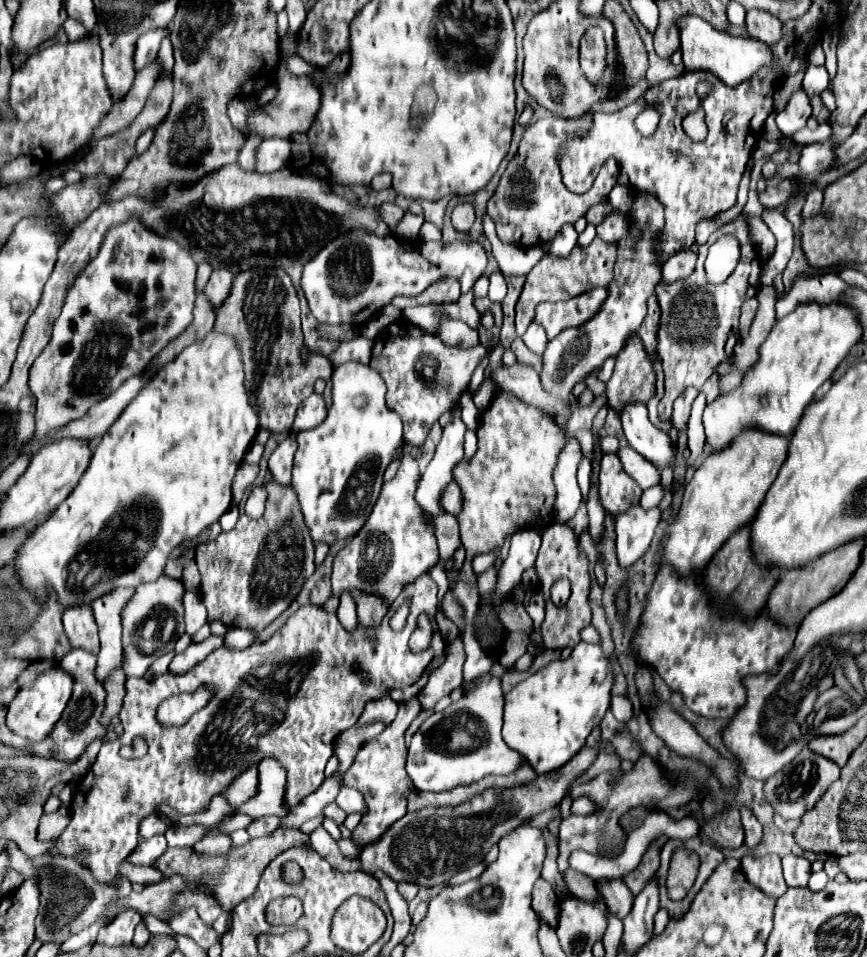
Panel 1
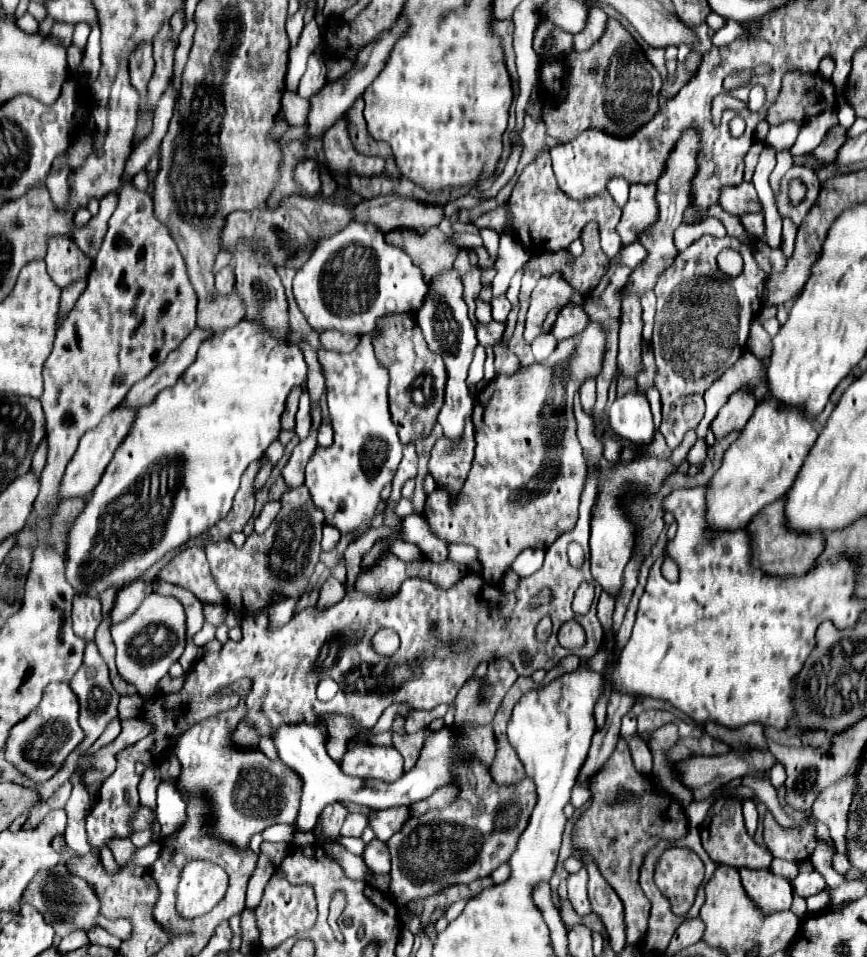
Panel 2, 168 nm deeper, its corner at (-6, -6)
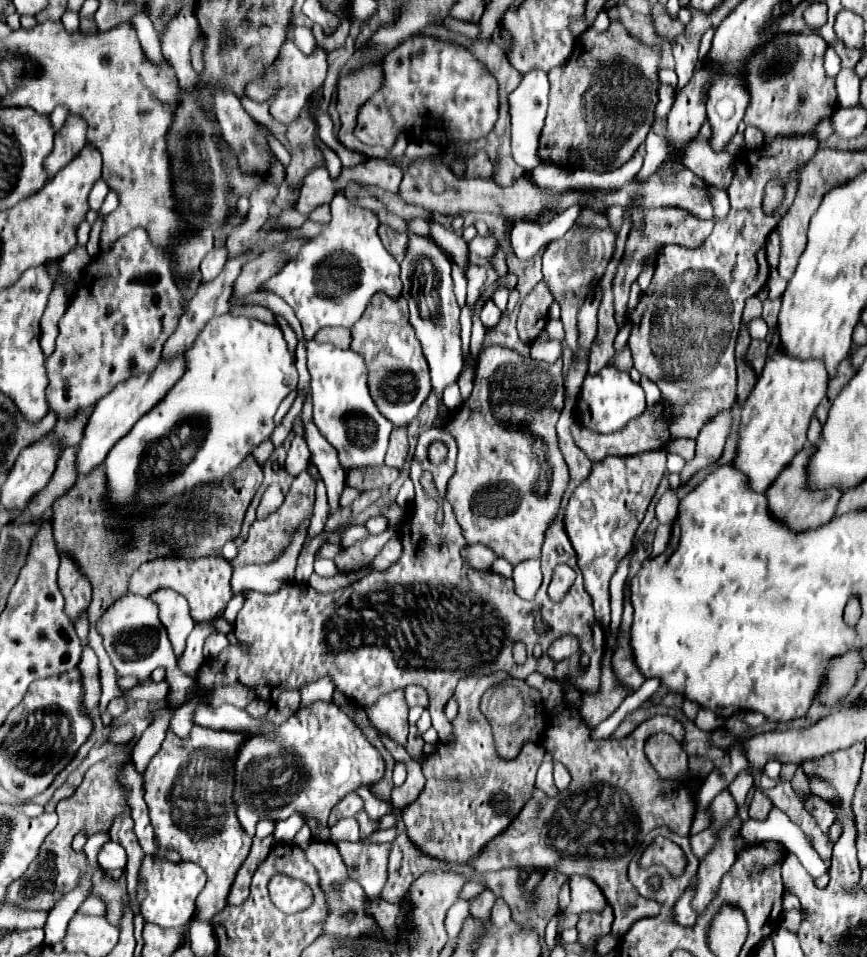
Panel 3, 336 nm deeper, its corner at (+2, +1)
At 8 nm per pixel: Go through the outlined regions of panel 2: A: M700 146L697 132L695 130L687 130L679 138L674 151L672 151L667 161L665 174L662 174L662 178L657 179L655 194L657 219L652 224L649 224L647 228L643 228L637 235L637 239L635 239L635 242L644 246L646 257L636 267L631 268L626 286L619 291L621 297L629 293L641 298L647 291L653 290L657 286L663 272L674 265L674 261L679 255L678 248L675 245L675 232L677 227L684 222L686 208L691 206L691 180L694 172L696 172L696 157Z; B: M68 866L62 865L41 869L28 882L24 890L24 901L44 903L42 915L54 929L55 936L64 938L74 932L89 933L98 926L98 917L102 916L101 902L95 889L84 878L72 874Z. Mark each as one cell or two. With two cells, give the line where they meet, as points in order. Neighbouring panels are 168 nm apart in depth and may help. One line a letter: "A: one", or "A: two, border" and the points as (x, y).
A: one
B: one

